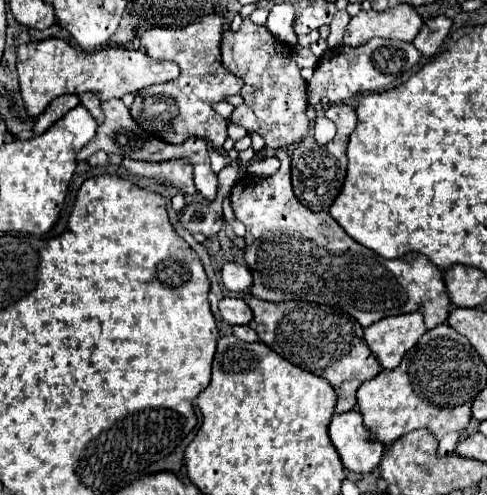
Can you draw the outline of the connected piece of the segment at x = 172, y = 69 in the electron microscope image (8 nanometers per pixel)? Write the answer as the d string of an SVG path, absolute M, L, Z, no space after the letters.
M44 39L18 47L18 75L26 111L28 115L38 117L48 107L48 103L60 95L82 95L92 91L100 97L100 101L114 97L120 99L126 93L138 93L148 85L172 81L180 75L180 69L174 61L156 61L140 49L108 47L100 51L82 51L64 39Z

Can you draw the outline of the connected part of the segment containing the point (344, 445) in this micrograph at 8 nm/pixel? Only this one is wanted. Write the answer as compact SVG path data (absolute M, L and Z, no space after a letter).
M358 409L334 415L328 427L328 435L348 471L370 473L378 467L384 445L372 441L372 435L364 427Z

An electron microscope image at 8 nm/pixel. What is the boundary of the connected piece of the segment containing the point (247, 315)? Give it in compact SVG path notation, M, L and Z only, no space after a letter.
M224 297L220 303L220 315L228 325L248 325L252 319L250 307L240 297Z

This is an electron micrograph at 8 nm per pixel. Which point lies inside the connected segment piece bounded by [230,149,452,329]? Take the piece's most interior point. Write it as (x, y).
(289, 248)

